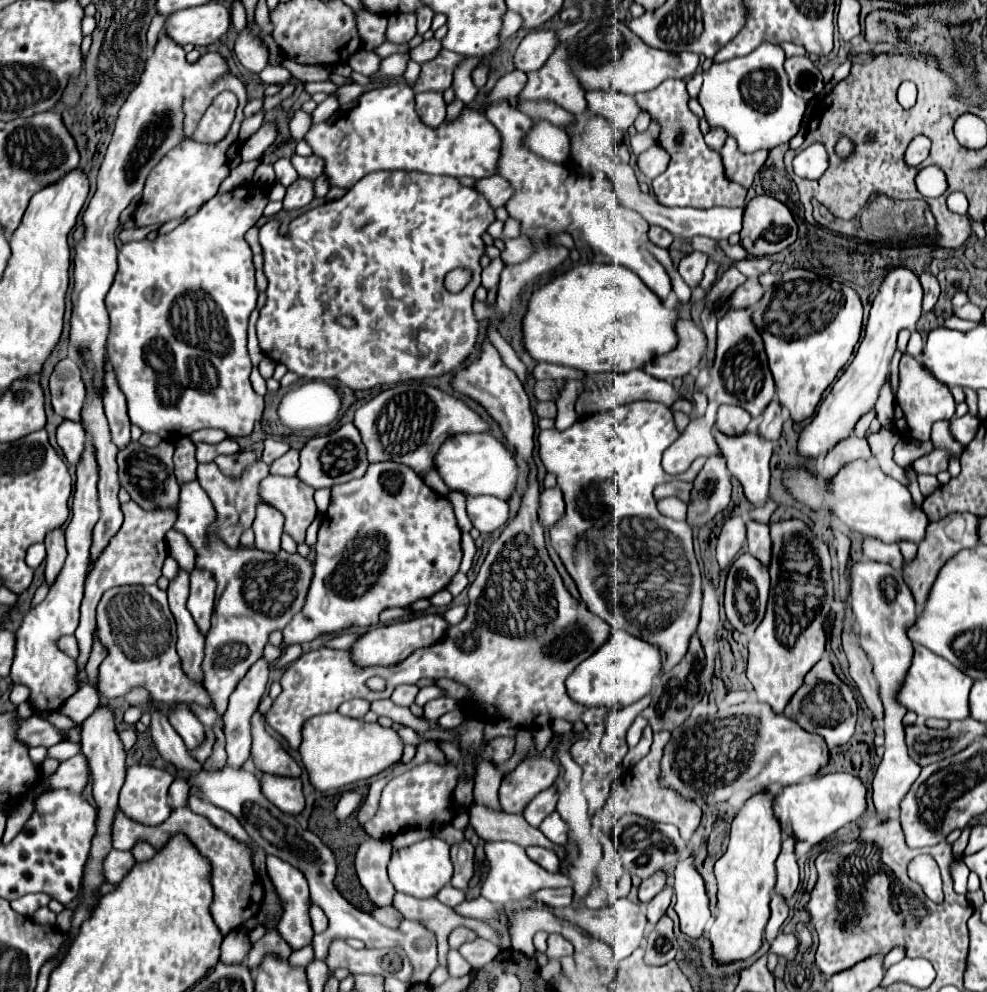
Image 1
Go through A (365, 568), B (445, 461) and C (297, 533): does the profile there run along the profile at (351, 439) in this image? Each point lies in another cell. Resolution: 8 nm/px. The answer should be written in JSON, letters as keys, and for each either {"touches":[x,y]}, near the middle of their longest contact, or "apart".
{"A":{"touches":[352,479]},"B":"apart","C":{"touches":[304,482]}}

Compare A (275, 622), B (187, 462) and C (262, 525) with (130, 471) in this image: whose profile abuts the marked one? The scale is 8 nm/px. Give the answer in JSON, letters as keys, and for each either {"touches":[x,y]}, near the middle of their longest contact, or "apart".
{"A":{"touches":[179,497]},"B":{"touches":[173,466]},"C":"apart"}

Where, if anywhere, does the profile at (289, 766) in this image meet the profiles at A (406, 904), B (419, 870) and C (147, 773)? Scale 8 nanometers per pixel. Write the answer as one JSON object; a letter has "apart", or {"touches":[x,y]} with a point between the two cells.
{"A":"apart","B":"apart","C":"apart"}

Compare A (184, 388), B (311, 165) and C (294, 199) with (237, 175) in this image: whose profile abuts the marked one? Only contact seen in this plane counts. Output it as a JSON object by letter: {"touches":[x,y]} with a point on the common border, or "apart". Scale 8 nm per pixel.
{"A":{"touches":[235,187]},"B":"apart","C":"apart"}

